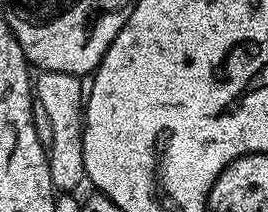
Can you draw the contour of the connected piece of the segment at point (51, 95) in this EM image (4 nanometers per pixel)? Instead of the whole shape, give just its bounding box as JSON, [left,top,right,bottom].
[33,72,87,191]

